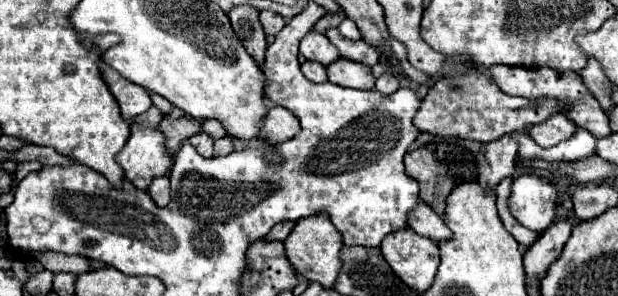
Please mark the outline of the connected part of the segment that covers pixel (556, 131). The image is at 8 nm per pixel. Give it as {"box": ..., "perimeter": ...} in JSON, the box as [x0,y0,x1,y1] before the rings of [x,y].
{"box":[529,114,577,148],"perimeter":[[[553,114],[549,116],[545,122],[539,122],[539,124],[533,124],[531,130],[529,130],[529,136],[543,148],[549,148],[549,146],[555,146],[563,140],[569,140],[573,134],[575,134],[577,126],[575,122],[571,122],[565,114]]]}

